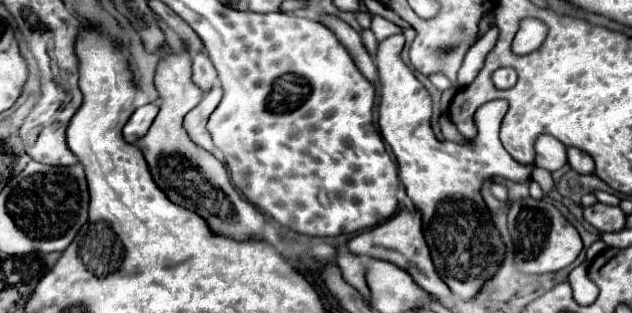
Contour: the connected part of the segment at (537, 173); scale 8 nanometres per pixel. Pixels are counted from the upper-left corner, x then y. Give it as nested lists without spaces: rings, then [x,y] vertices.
[[[534,168],[534,172],[532,172],[532,178],[540,182],[540,188],[542,188],[544,196],[546,196],[546,194],[550,192],[550,188],[554,186],[554,182],[552,182],[552,176],[550,176],[550,172],[546,172],[546,170],[542,170],[542,168]]]

